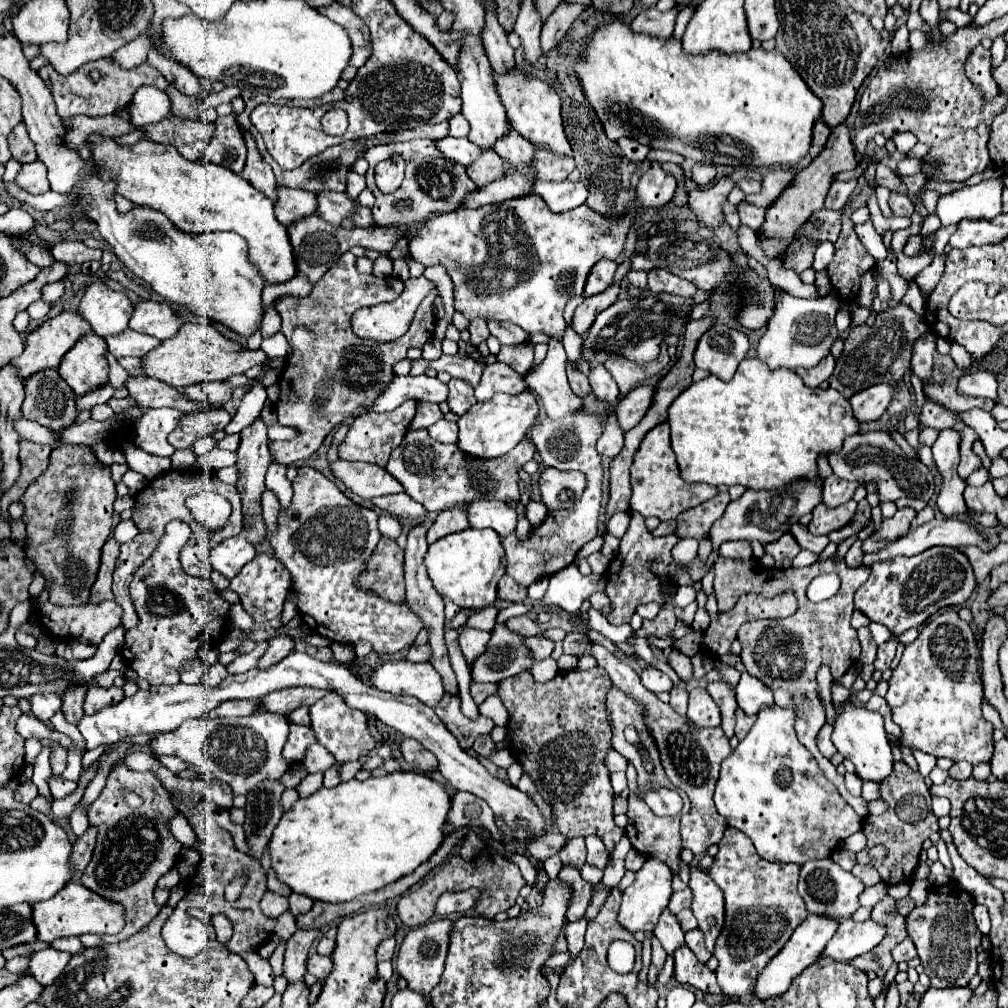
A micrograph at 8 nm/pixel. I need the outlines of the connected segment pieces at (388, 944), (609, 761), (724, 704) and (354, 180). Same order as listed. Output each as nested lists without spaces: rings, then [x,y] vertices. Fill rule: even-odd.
[[[386,938],[378,946],[378,960],[392,960],[394,958],[394,948],[396,948],[396,938]]]
[[[610,750],[604,762],[610,772],[626,772],[626,768],[628,768],[628,760],[622,754],[618,754],[616,750]]]
[[[710,682],[706,686],[706,690],[714,698],[714,702],[720,706],[724,734],[728,738],[732,738],[734,736],[734,726],[736,726],[736,708],[738,708],[738,702],[734,698],[734,688],[724,684],[724,682]]]
[[[350,172],[350,174],[348,174],[346,194],[352,196],[354,200],[358,200],[358,196],[360,196],[360,192],[362,192],[364,188],[366,188],[366,180],[364,180],[364,176],[360,176],[360,174],[356,174],[356,172]]]

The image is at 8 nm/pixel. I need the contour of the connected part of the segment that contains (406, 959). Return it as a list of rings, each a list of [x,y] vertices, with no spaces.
[[[438,918],[424,926],[410,930],[406,934],[406,938],[398,950],[398,956],[396,956],[396,970],[408,982],[410,990],[414,990],[422,996],[428,996],[430,990],[440,982],[440,976],[444,972],[444,962],[448,956],[450,932],[452,932],[454,924],[456,924],[454,918]]]

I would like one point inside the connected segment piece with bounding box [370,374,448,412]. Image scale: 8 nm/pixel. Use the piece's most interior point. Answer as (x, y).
(422, 388)

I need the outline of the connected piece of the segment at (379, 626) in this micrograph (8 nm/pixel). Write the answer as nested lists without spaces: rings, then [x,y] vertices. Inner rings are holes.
[[[302,466],[298,470],[292,486],[292,506],[280,512],[278,532],[270,538],[270,544],[278,560],[292,574],[292,588],[298,592],[298,610],[302,620],[314,634],[320,634],[332,642],[336,640],[340,644],[356,644],[358,640],[366,640],[378,654],[396,654],[412,646],[418,632],[422,630],[422,618],[412,608],[408,608],[408,602],[402,600],[400,604],[392,604],[390,600],[384,600],[374,592],[364,592],[356,584],[356,580],[366,572],[366,562],[382,536],[378,530],[378,514],[352,502],[338,490],[332,480],[310,466]]]

